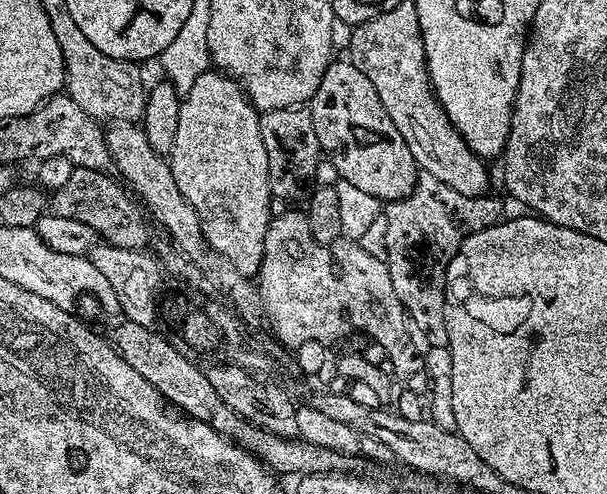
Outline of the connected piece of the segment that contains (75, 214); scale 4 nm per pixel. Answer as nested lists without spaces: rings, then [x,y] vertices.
[[[77,167],[71,178],[64,183],[64,188],[53,191],[48,202],[49,209],[56,216],[88,224],[88,228],[92,228],[99,239],[108,240],[109,245],[116,248],[146,250],[146,241],[150,238],[149,232],[146,231],[147,215],[143,207],[128,193],[127,187],[117,177],[114,179],[109,178],[110,176],[101,170]]]

